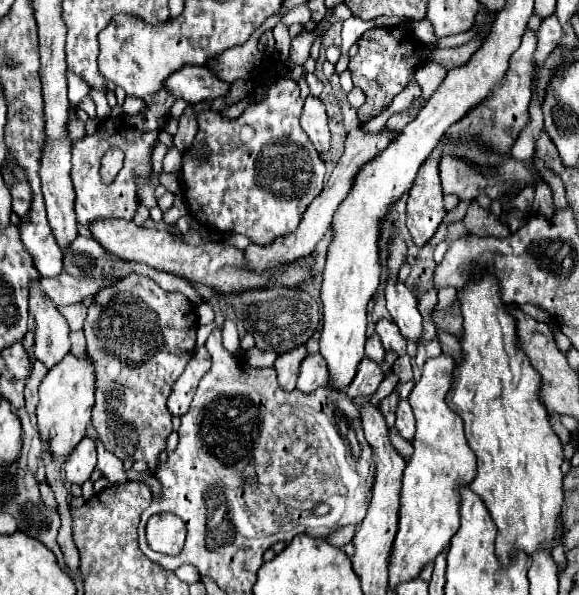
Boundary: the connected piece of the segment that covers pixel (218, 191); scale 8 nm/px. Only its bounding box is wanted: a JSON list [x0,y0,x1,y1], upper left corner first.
[183,78,325,246]

